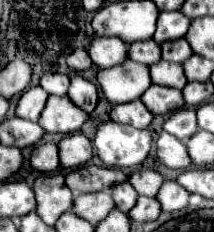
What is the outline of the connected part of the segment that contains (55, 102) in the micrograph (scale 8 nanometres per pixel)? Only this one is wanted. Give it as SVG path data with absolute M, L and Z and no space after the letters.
M49 95L47 105L41 113L39 125L47 131L47 133L75 133L81 129L81 125L87 121L87 113L83 109L79 109L69 97L57 97L57 95Z

